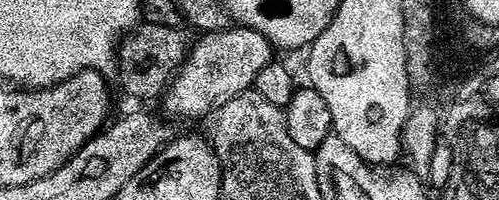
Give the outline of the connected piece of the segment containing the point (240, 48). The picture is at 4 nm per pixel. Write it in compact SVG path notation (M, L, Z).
M232 24L227 30L209 30L190 43L186 58L171 75L161 95L162 113L175 118L203 118L214 115L233 96L254 87L257 72L273 61L273 47L261 32L248 26Z

